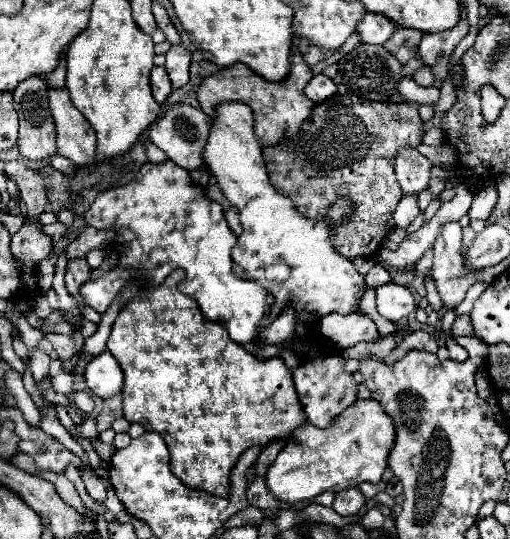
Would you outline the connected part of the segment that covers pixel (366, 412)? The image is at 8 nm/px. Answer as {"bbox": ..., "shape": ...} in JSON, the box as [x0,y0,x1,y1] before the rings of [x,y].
{"bbox":[265,399,395,505],"shape":[[[375,399],[357,401],[357,403],[349,405],[341,415],[337,415],[333,419],[333,423],[325,429],[313,427],[309,423],[303,423],[301,427],[297,427],[291,433],[291,437],[287,439],[281,453],[277,455],[275,463],[269,465],[269,469],[265,473],[265,485],[267,485],[269,493],[275,495],[279,501],[289,503],[289,505],[297,505],[303,501],[311,501],[325,491],[339,493],[341,489],[355,487],[361,481],[377,483],[377,481],[381,481],[381,473],[387,467],[387,455],[393,445],[393,439],[395,439],[393,421],[383,413],[383,409],[375,403]]]}

